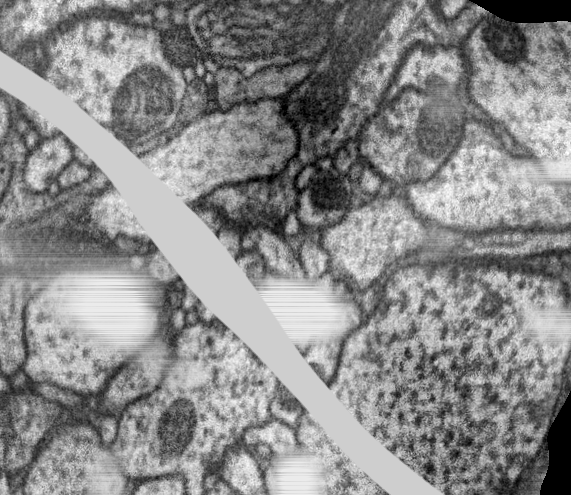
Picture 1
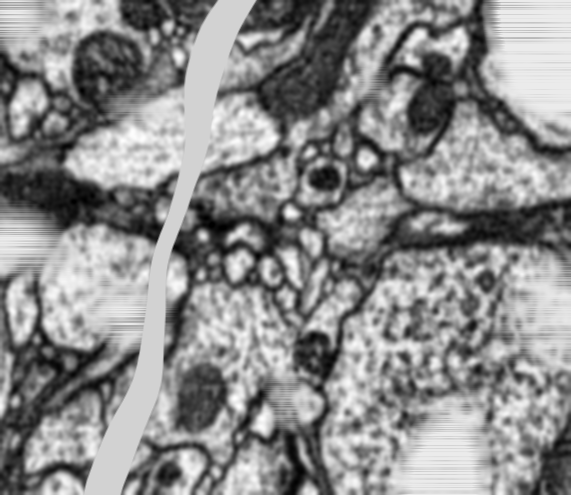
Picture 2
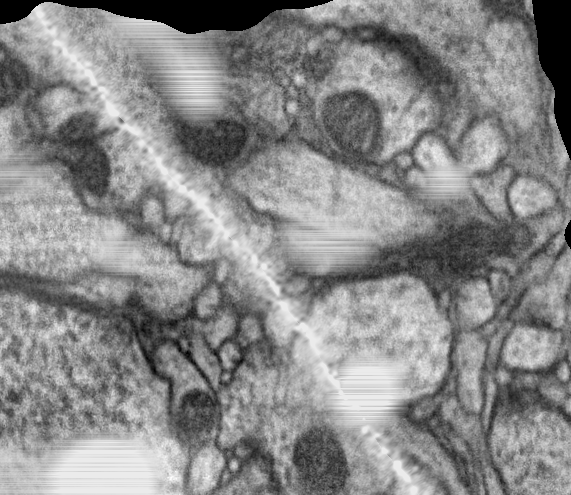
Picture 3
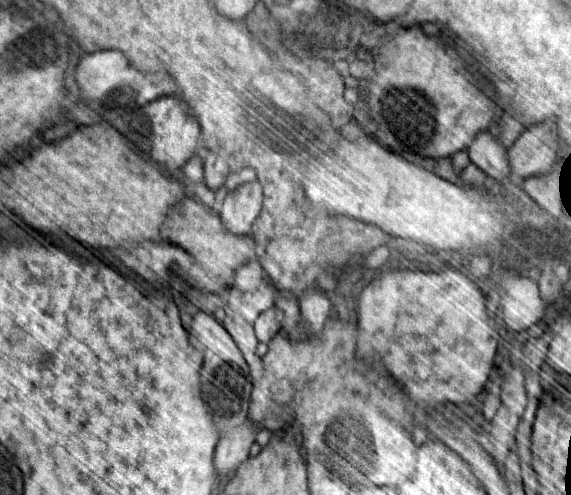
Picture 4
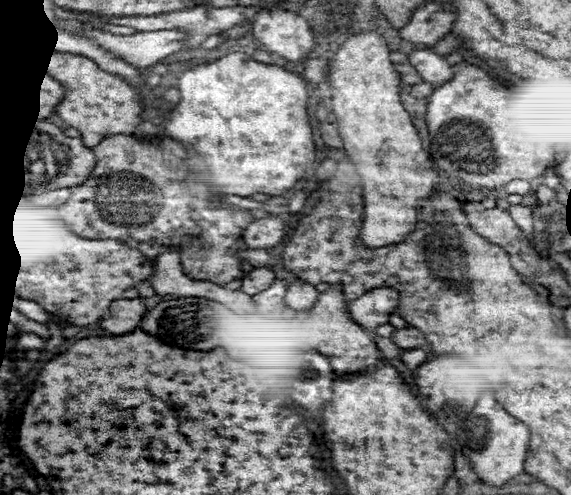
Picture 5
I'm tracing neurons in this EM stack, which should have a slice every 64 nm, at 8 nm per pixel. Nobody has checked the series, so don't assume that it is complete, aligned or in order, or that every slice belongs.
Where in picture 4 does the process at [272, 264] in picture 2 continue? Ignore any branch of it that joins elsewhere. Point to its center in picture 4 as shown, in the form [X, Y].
[288, 310]

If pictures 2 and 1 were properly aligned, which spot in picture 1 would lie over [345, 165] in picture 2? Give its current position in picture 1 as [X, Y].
[348, 181]

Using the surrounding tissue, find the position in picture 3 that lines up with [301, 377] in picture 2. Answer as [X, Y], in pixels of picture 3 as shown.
[213, 437]

